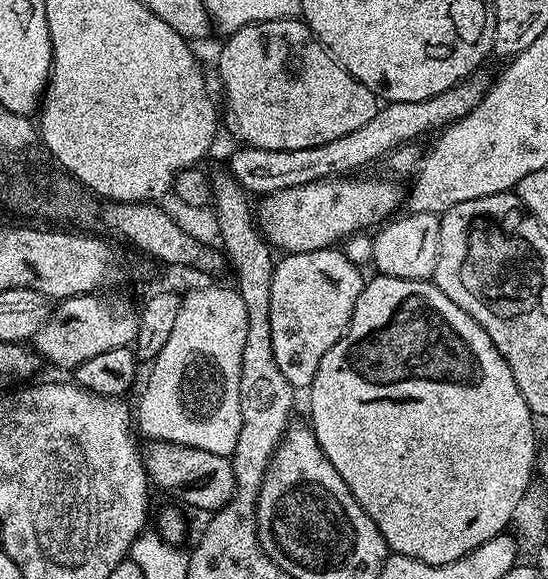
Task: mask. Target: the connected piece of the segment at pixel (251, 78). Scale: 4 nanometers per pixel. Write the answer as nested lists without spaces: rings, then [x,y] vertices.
[[[303,18],[275,19],[274,21],[262,21],[240,27],[227,36],[224,48],[220,51],[220,87],[224,90],[224,107],[228,112],[223,112],[222,123],[228,126],[228,131],[234,138],[240,139],[241,144],[257,147],[258,149],[310,149],[314,145],[326,145],[326,141],[334,141],[337,137],[343,137],[345,133],[354,133],[354,129],[362,129],[370,117],[378,109],[378,100],[362,81],[358,81],[348,72],[342,64],[332,57],[321,43],[316,42],[312,31],[304,24]]]

